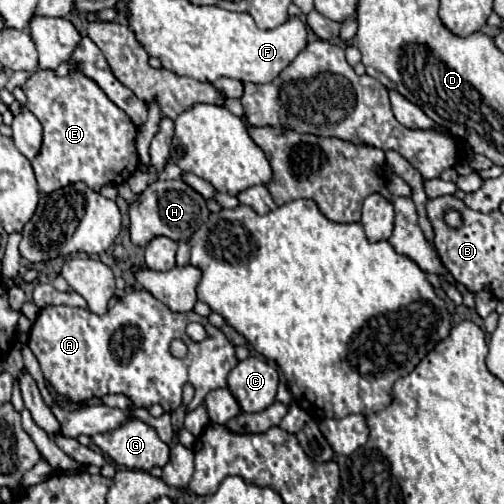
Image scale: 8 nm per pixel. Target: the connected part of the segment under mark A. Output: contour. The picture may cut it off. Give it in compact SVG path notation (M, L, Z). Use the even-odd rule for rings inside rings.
M145 289L123 295L103 317L67 305L41 309L29 333L29 349L37 357L45 381L69 401L123 393L135 407L149 409L157 403L167 413L181 405L181 389L185 383L195 387L195 397L187 405L189 413L203 403L203 397L211 389L227 387L227 373L237 365L233 345L205 317L193 311L175 313ZM193 321L205 327L207 337L201 343L185 333L185 327ZM173 339L181 339L189 347L187 357L177 359L169 353Z

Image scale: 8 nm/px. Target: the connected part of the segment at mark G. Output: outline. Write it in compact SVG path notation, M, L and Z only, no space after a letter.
M129 419L123 427L103 433L103 435L91 435L91 441L105 453L109 455L117 465L125 465L129 469L141 469L149 471L153 467L165 467L169 461L169 445L165 445L157 431L149 425L145 425L139 419Z

